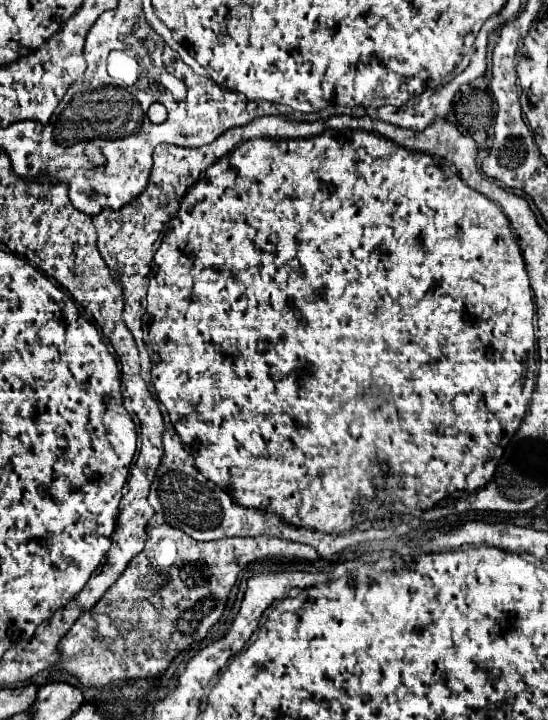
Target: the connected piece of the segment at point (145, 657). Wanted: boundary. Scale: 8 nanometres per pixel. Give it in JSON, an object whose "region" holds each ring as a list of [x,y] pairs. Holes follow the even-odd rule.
{"region":[[[154,513],[148,521],[146,535],[144,551],[128,563],[126,571],[106,591],[102,601],[78,619],[76,627],[58,645],[58,669],[74,675],[84,687],[110,689],[116,695],[132,681],[160,677],[172,659],[192,645],[194,635],[206,635],[220,621],[230,589],[250,561],[266,557],[320,559],[310,545],[266,535],[200,543],[168,527],[160,513]],[[98,613],[106,613],[110,625],[104,627],[104,617],[96,619]],[[128,613],[132,619],[126,619]]]}

